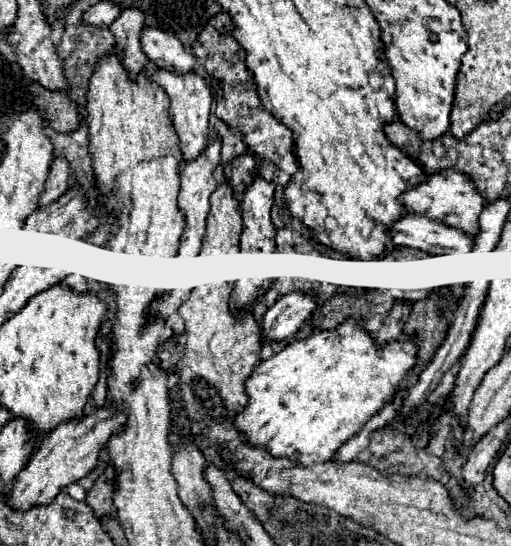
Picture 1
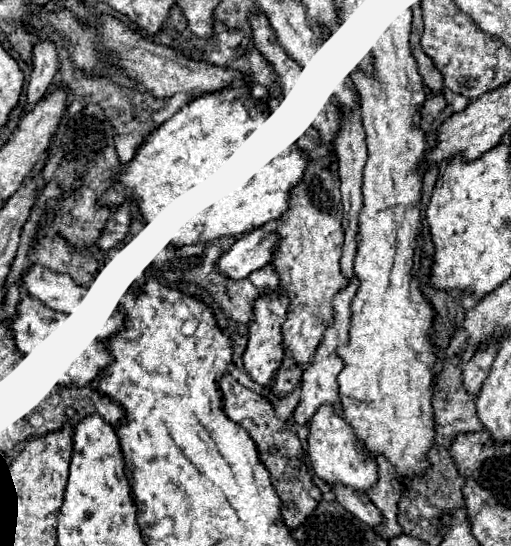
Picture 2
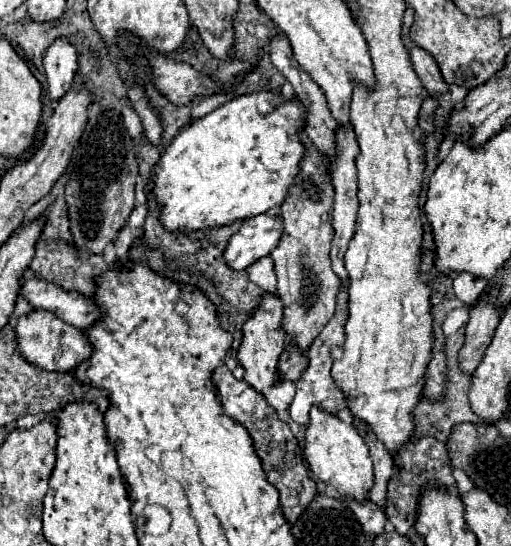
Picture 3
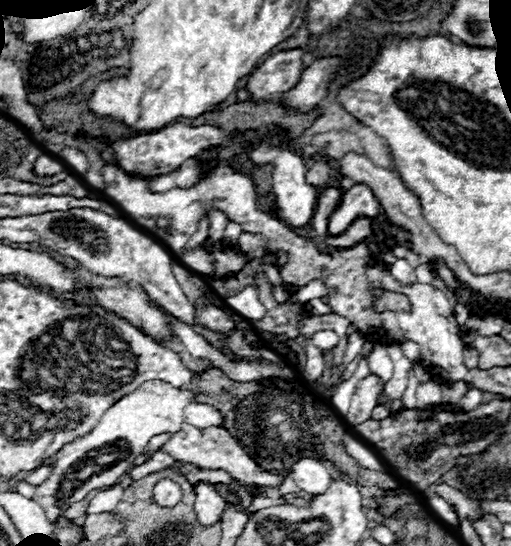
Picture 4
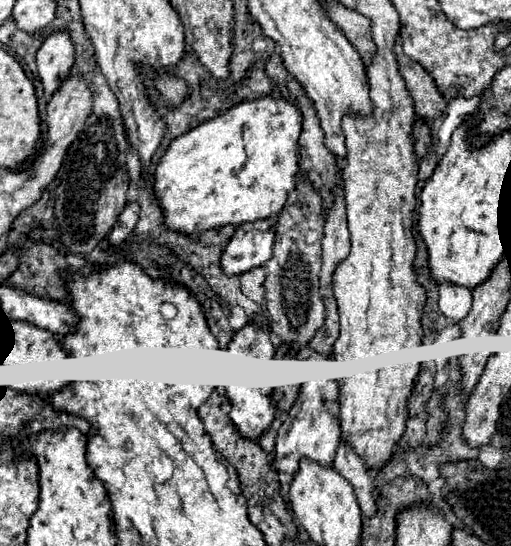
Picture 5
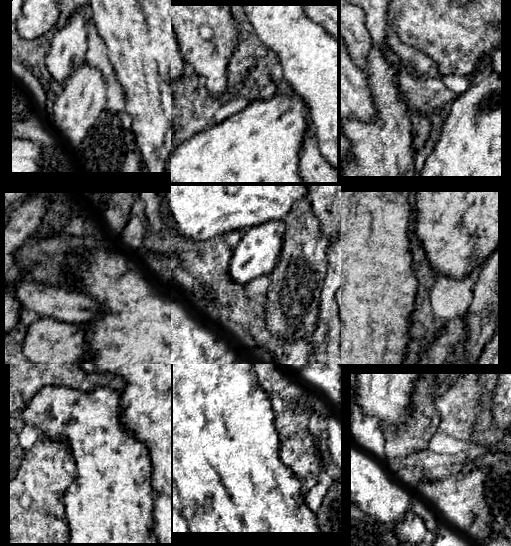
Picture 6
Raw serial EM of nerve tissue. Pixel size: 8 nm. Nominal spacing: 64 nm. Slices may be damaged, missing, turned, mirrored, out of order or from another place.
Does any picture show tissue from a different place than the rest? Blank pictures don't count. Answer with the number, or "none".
4

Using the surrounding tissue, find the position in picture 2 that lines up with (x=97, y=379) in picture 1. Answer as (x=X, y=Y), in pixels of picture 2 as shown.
(x=426, y=208)

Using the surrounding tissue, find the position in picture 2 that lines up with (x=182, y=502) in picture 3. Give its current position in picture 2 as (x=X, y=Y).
(x=186, y=506)

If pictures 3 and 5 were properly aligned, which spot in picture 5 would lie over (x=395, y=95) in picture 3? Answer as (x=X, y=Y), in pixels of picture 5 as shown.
(x=385, y=108)

